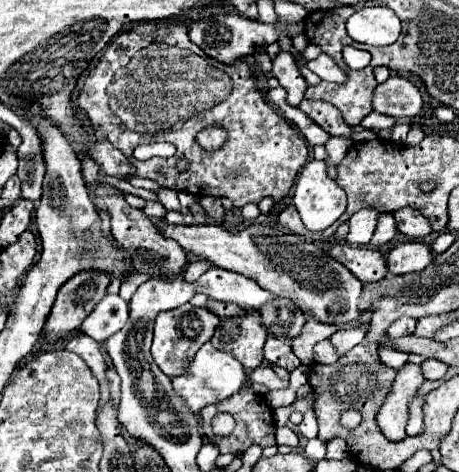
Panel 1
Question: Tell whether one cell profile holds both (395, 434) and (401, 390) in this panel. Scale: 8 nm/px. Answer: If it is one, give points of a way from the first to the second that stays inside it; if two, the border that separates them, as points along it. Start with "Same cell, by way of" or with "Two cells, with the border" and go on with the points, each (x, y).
Same cell, by way of (401, 412)

